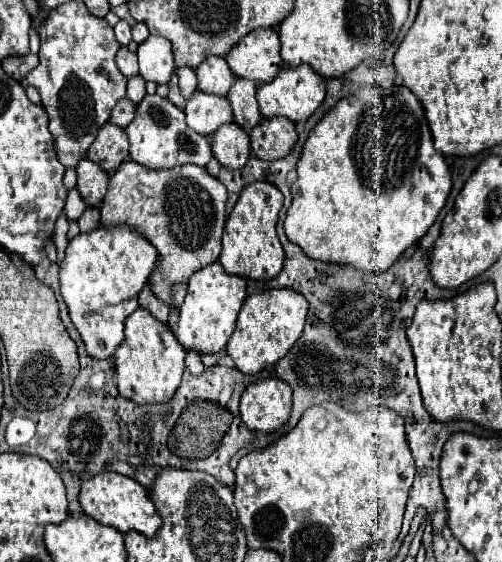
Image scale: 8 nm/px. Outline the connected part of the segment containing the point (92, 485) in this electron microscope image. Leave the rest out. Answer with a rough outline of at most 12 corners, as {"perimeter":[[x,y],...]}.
{"perimeter":[[114,471],[82,483],[88,517],[152,537],[160,517],[138,481]]}

